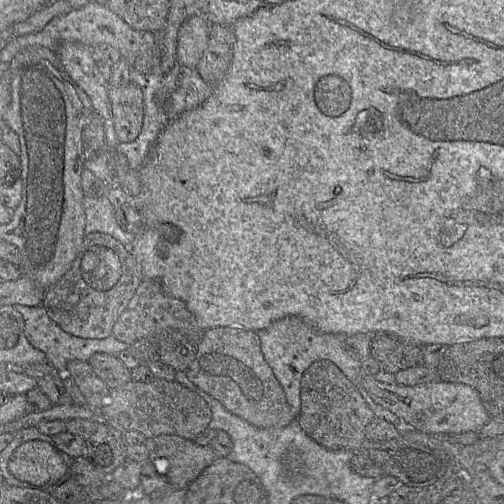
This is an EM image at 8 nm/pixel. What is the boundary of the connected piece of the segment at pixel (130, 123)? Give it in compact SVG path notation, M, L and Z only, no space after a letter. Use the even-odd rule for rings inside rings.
M133 82L121 87L109 85L109 100L117 140L133 142L140 134L144 120L141 88Z

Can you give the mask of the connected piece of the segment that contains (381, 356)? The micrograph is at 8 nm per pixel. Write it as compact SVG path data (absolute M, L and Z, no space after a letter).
M374 333L371 341L371 356L375 358L381 371L396 374L412 367L423 366L423 347L389 333Z

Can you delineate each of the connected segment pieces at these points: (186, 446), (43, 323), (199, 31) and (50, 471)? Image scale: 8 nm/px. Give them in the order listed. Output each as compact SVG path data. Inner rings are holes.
M159 435L147 438L144 443L149 452L149 461L160 475L166 475L174 489L186 489L218 455L210 446L200 446L194 441L176 435Z
M15 305L17 311L24 319L24 332L29 343L42 351L46 356L46 362L56 368L63 375L66 374L67 364L72 360L88 361L94 353L107 353L117 356L120 352L129 348L127 343L117 340L112 334L102 339L87 339L73 336L56 324L41 306Z
M202 15L182 24L177 37L177 61L180 66L196 69L207 47L210 25Z
M40 440L21 444L10 456L8 469L18 480L34 486L45 485L53 479L69 476L62 452Z

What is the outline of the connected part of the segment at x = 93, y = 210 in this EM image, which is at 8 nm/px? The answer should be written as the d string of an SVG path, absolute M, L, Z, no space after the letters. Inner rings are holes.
M84 196L83 207L86 215L85 236L93 232L106 233L125 247L132 244L135 234L121 228L115 217L115 207L106 196Z

